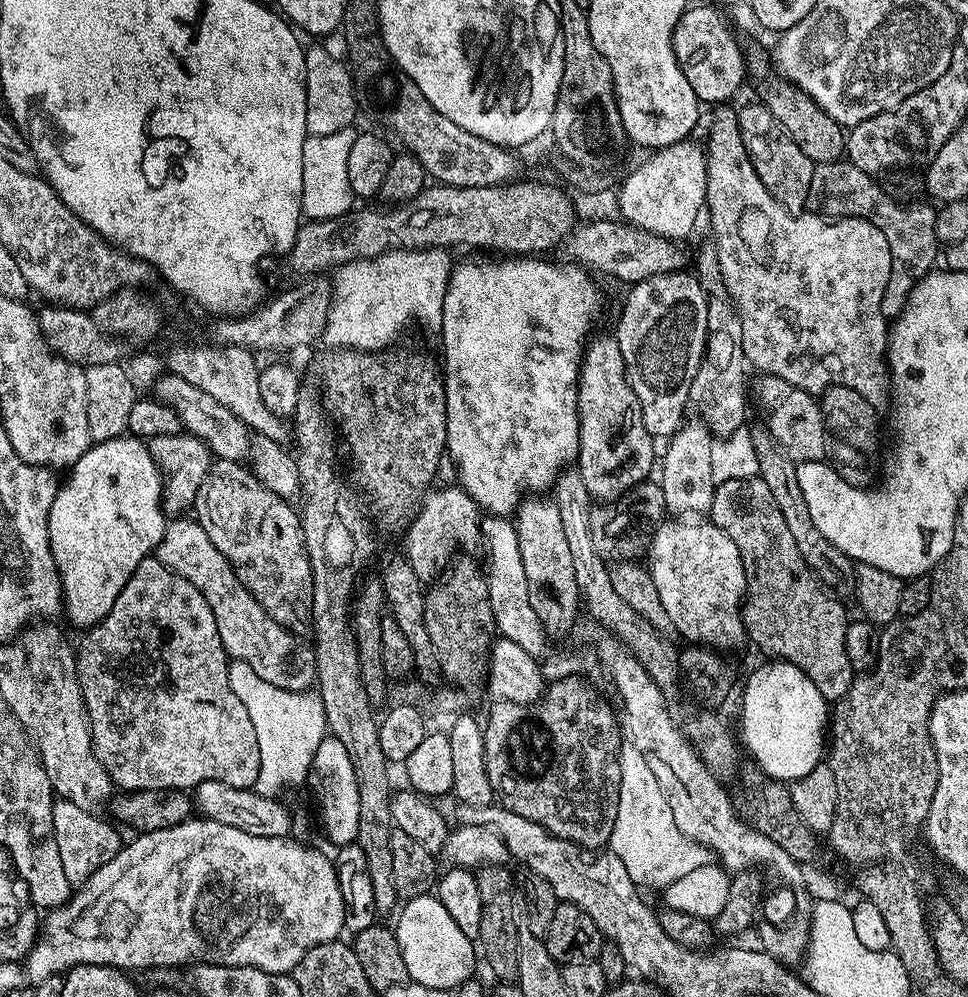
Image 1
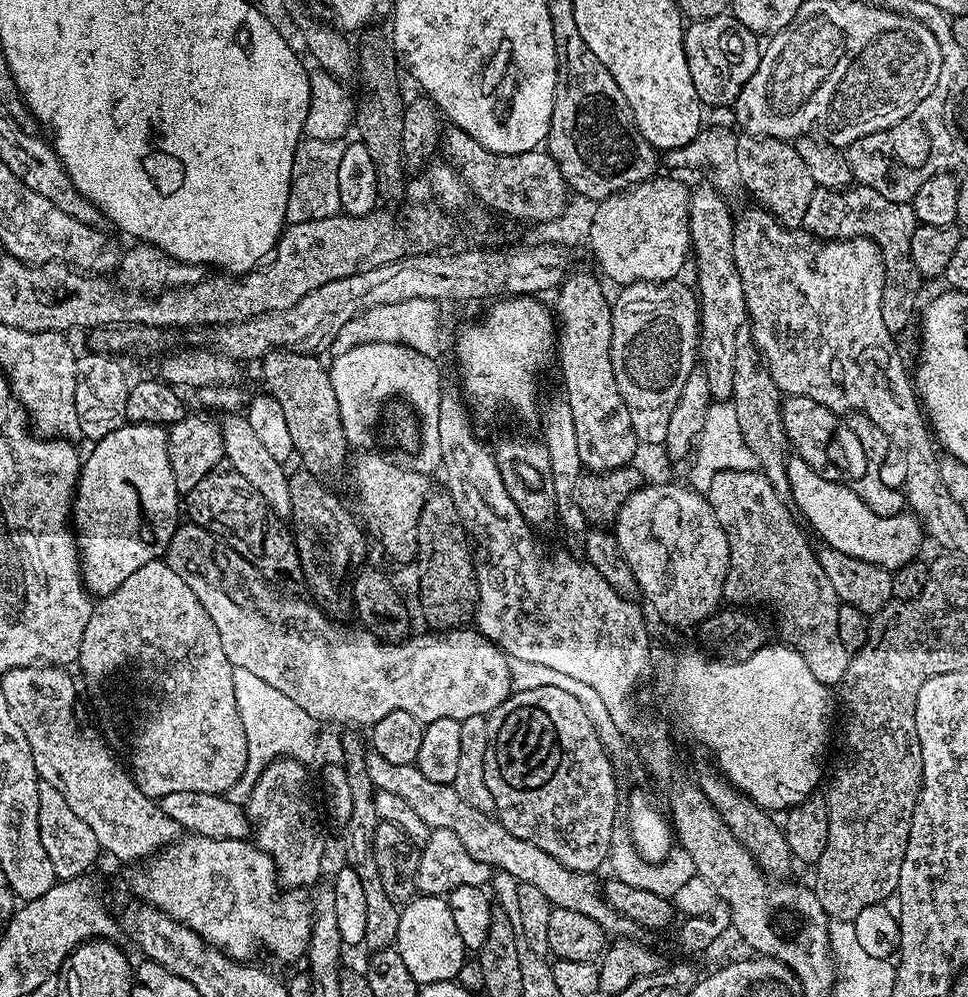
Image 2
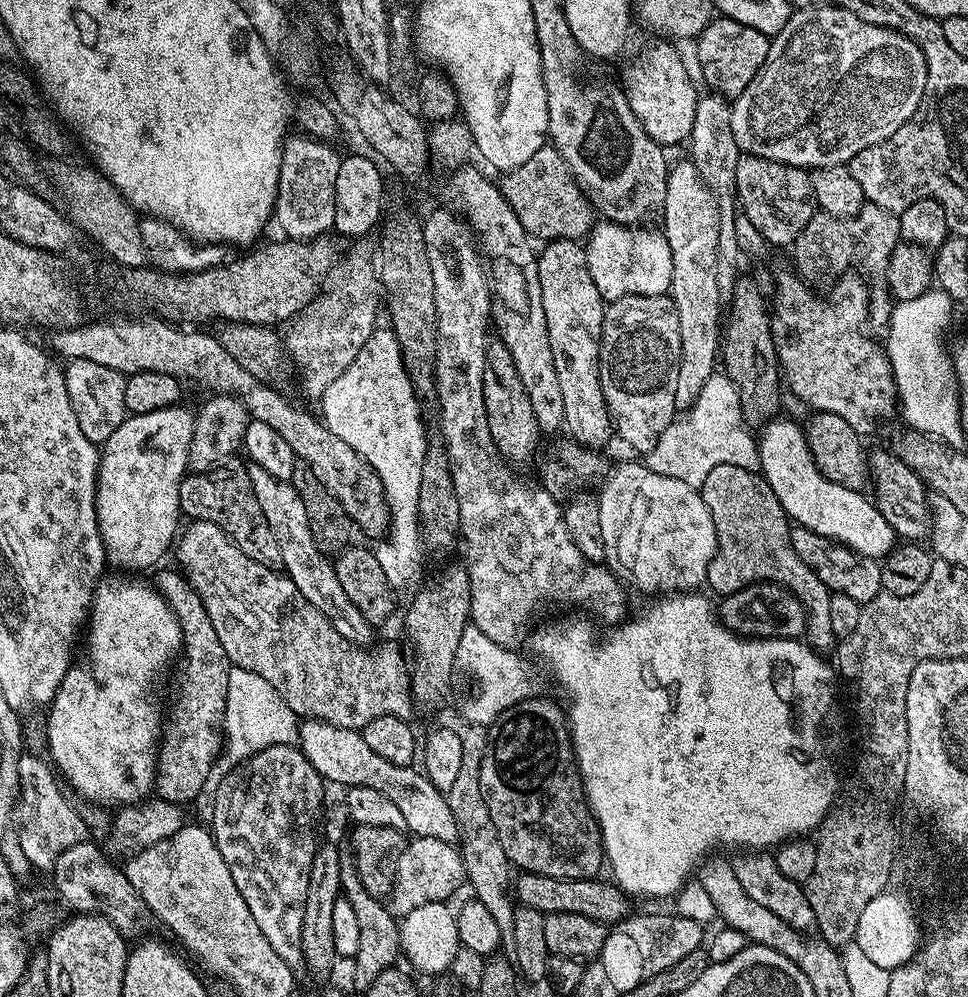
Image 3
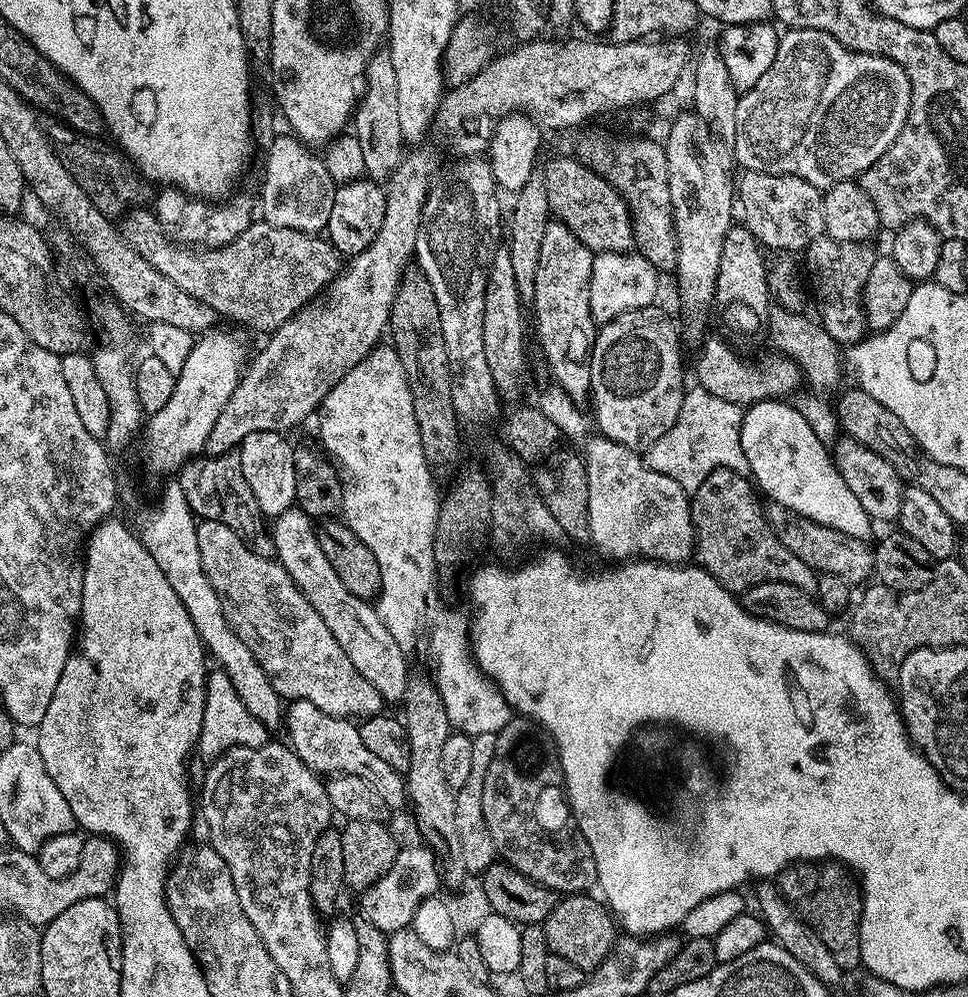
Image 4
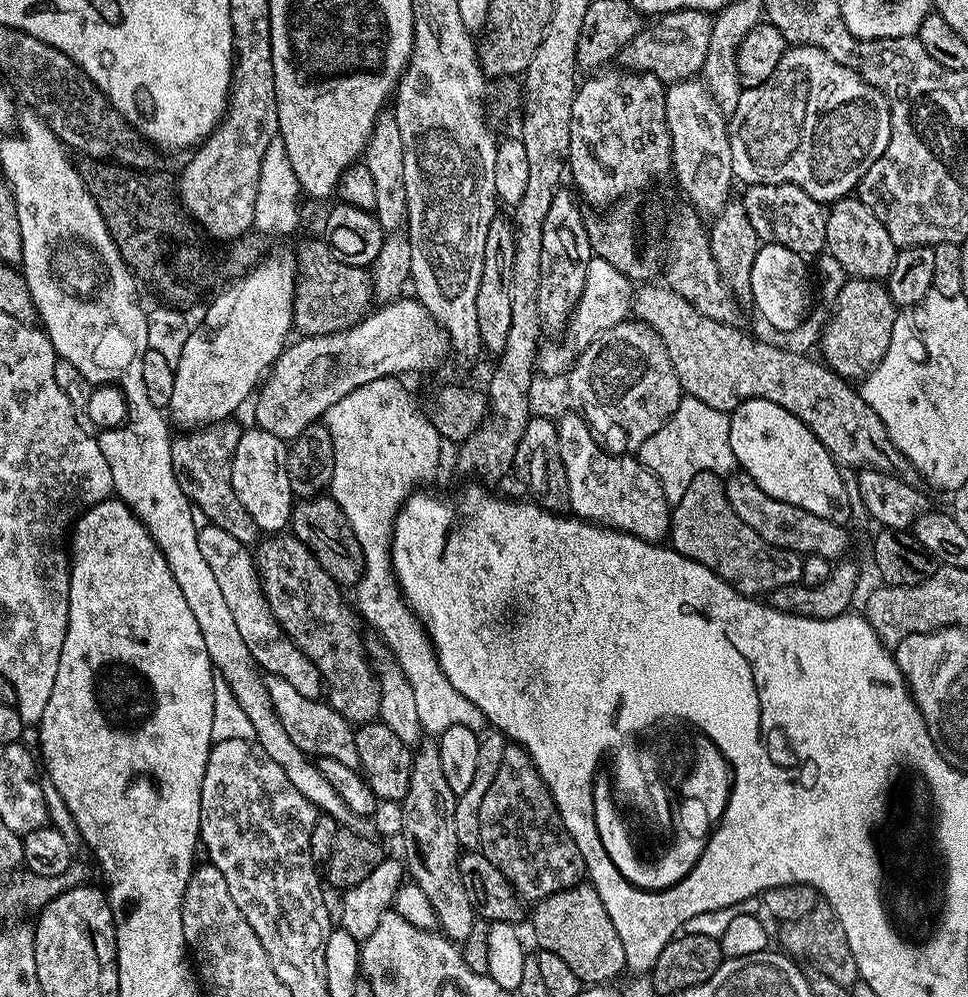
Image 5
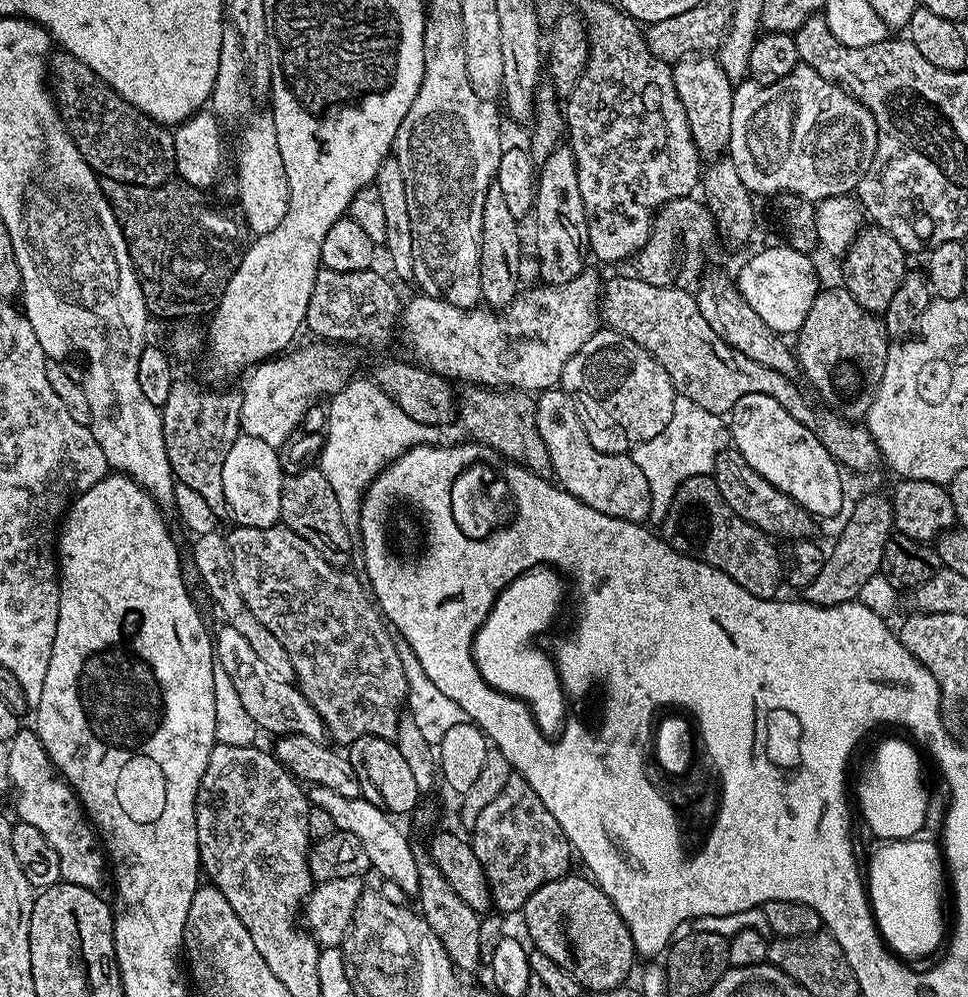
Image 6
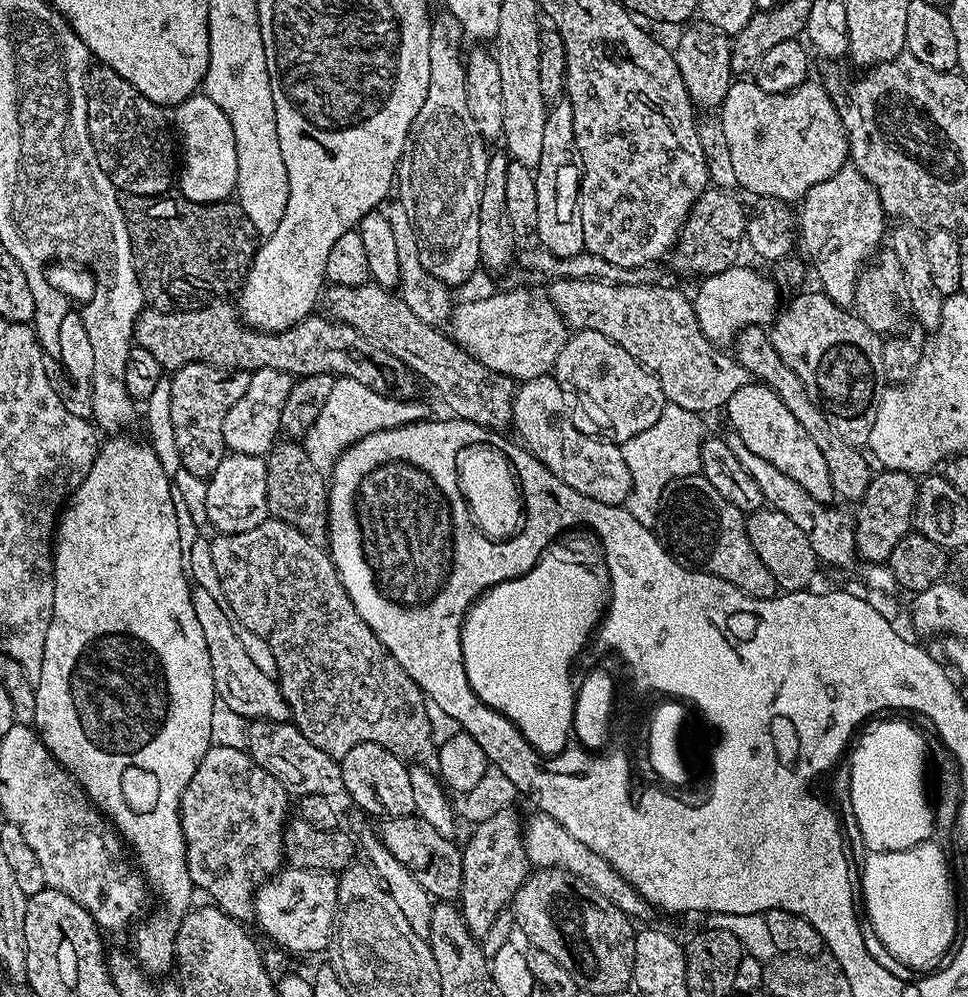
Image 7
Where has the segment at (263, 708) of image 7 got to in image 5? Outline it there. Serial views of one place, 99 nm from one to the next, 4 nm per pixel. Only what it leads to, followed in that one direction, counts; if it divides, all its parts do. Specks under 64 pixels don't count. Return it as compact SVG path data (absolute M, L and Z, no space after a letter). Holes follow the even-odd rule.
M268 676L266 681L270 702L277 712L278 722L282 722L283 729L289 734L295 746L300 747L312 758L334 758L334 762L342 762L342 766L351 768L359 765L356 733L353 725L342 718L342 714L334 711L323 699L311 700L298 694L298 690L294 690L294 686L290 686L290 682L282 678Z

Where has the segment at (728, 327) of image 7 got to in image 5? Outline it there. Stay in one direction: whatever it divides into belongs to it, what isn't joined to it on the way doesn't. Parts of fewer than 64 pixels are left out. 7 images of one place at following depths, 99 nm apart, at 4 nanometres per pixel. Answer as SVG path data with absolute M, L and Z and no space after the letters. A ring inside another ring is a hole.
M777 244L761 245L751 271L753 305L758 306L763 318L780 332L792 332L807 318L812 304L810 274L805 257Z

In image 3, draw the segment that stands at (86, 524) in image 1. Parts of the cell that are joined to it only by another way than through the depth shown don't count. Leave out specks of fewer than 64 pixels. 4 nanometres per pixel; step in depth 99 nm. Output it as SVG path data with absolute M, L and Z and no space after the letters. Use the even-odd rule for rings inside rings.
M172 404L168 408L162 410L150 410L146 414L128 414L125 415L122 426L118 426L118 430L114 430L114 434L110 434L110 438L104 441L102 451L100 452L100 473L96 475L96 517L100 523L100 533L102 534L102 542L104 543L104 555L109 565L117 564L117 569L128 570L124 568L148 568L151 564L156 564L168 552L168 547L173 547L174 541L178 536L178 528L176 532L176 523L182 520L180 510L180 483L184 481L186 473L189 471L188 455L190 454L190 444L192 435L194 434L195 415L190 411L187 412L184 406L180 404Z

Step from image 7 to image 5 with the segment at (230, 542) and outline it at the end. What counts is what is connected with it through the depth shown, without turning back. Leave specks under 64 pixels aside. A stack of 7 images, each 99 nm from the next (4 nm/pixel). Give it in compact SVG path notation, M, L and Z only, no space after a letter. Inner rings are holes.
M291 534L266 540L257 545L254 559L274 618L319 670L326 685L326 703L353 726L373 723L379 717L380 684L366 641L360 637L362 624L353 605L344 601L341 585L326 574L301 540Z

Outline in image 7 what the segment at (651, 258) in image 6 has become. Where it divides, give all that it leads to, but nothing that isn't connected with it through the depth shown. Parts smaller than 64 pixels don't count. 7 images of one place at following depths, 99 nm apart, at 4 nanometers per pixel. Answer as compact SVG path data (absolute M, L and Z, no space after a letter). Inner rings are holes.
M709 186L699 198L696 199L696 205L692 207L688 213L686 222L680 228L680 237L676 240L676 247L670 253L670 261L672 260L672 268L676 272L681 272L684 276L698 276L697 278L705 278L724 272L727 268L735 265L741 258L740 244L742 248L742 237L746 232L746 224L743 219L736 220L736 216L732 212L736 212L740 208L740 200L736 197L735 191L726 188L717 188Z

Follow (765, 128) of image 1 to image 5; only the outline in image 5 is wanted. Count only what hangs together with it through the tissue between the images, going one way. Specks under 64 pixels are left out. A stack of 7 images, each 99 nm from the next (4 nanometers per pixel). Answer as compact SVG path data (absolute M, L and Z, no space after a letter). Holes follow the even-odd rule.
M749 184L743 189L742 203L750 226L765 244L777 244L805 258L819 257L825 251L826 208L821 201L810 198L797 184Z

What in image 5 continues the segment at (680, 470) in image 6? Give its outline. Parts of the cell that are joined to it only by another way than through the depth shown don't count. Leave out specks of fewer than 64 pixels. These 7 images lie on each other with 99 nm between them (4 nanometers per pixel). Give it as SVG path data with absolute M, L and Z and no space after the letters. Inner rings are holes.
M684 394L681 395L674 414L662 426L662 430L639 444L640 464L656 475L669 505L675 506L682 494L686 494L686 486L694 482L694 474L731 474L737 471L734 450L730 450L728 417L729 413L714 410L714 406L706 406L706 402Z

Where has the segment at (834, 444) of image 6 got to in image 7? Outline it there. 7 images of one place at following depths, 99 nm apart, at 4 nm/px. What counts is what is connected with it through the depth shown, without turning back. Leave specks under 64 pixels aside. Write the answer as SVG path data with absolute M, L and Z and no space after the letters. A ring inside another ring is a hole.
M555 279L548 289L548 295L559 310L566 324L573 329L584 331L594 330L604 337L610 338L615 344L622 346L645 369L655 376L662 386L665 401L669 404L682 406L682 410L690 410L697 414L716 412L723 409L742 390L742 386L750 383L748 371L740 365L735 355L728 356L708 340L699 328L695 316L693 301L676 288L668 288L664 284L614 284L612 281Z

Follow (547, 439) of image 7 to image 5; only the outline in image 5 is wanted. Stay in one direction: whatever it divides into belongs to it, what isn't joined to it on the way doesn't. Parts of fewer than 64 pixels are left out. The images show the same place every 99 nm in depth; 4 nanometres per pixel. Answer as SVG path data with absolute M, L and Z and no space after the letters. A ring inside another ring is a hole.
M570 410L566 415L561 416L556 428L558 444L561 446L562 465L565 467L566 482L568 483L566 504L573 508L569 509L579 519L586 520L590 524L599 524L601 528L616 528L620 532L632 534L643 540L663 541L670 532L672 513L666 494L656 475L646 466L642 466L635 455L611 456L610 453L603 452L599 442L596 441L599 439L579 411Z

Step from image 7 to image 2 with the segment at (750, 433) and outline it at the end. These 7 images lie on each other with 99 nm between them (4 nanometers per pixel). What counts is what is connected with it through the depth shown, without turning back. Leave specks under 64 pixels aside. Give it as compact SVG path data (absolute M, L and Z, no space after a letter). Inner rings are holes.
M794 454L788 457L788 481L792 491L790 500L795 511L808 519L807 527L812 527L824 539L823 543L827 547L842 550L842 554L862 558L862 562L889 570L909 564L921 555L920 547L926 543L925 528L920 518L911 511L905 510L897 516L874 514L868 503L858 498L849 485L847 488L844 482L822 478Z

